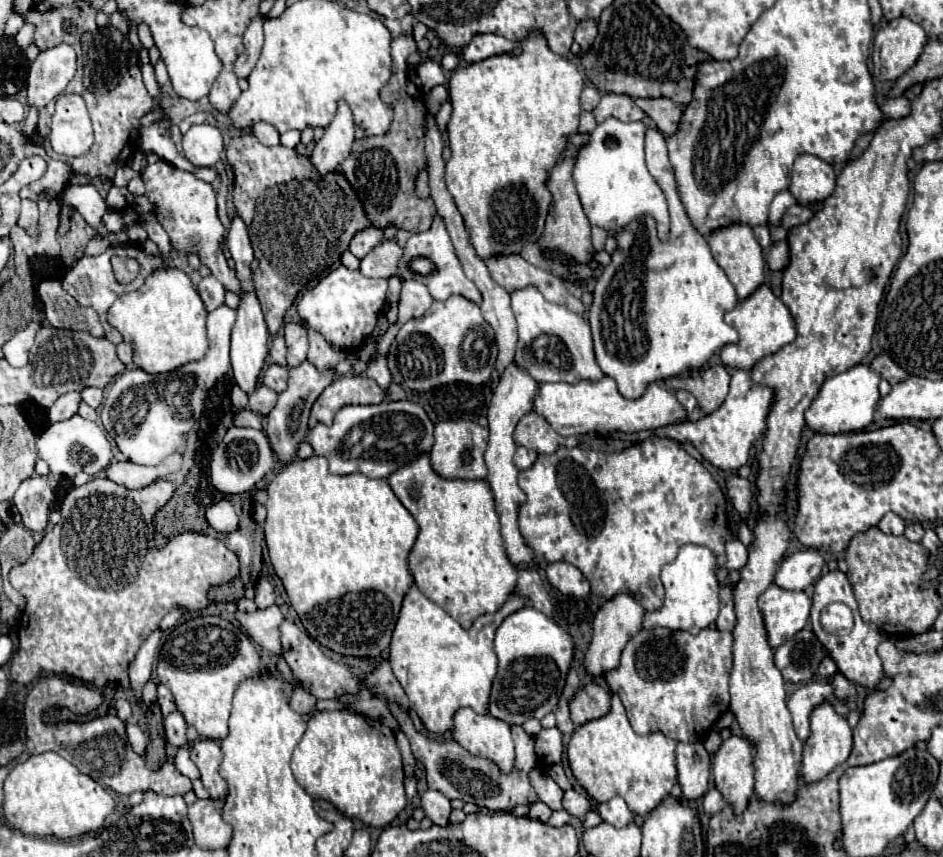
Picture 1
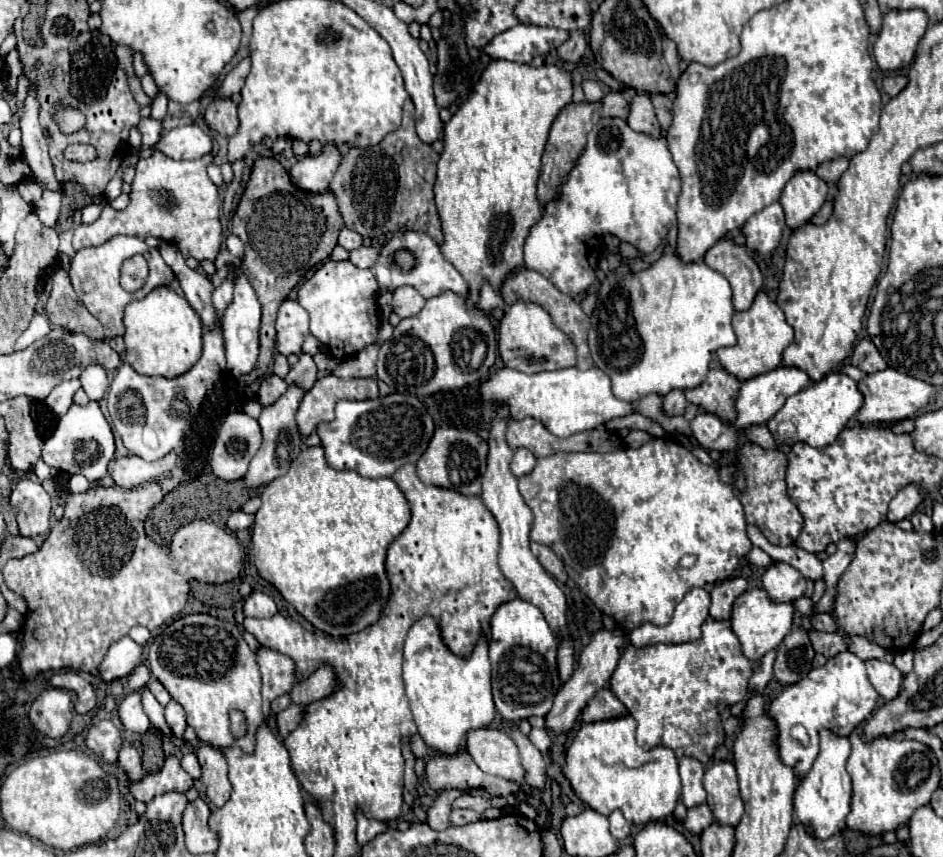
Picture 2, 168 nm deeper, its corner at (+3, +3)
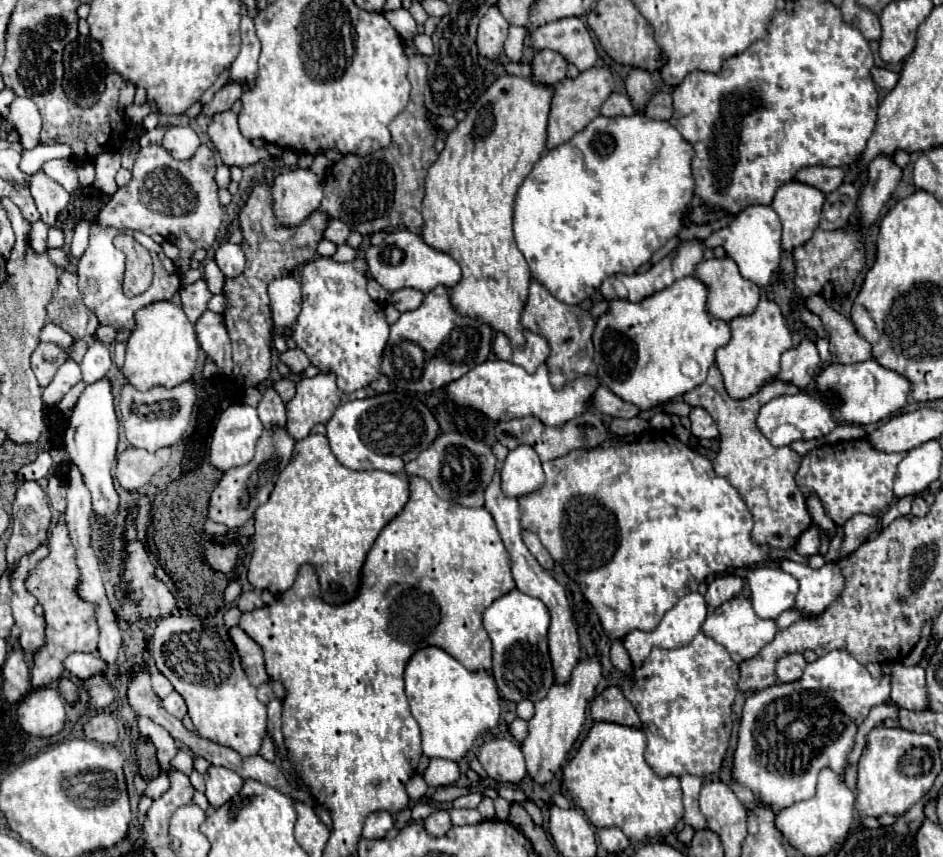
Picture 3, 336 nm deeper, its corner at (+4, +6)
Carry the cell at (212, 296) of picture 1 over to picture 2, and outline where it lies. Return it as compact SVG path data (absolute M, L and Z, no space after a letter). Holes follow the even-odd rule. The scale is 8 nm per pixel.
M159 241L157 249L159 249L161 257L165 259L165 263L173 269L175 277L179 279L187 303L193 307L193 311L199 315L199 319L203 323L203 331L217 329L217 313L211 303L213 285L211 285L209 277L189 269L185 263L185 257L177 255L177 247L173 247L171 243Z

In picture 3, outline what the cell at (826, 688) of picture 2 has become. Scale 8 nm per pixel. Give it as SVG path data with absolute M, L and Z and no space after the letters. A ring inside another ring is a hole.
M832 650L808 664L802 678L790 684L774 684L750 696L738 728L738 746L734 750L734 778L748 786L762 804L786 808L788 804L808 800L816 792L820 768L832 768L838 774L846 770L846 756L852 750L854 734L872 706L884 704L890 696L888 678L872 678L866 666L844 650Z

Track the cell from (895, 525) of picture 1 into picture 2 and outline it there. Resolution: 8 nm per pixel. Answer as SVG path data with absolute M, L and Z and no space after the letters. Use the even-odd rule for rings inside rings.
M907 483L905 487L901 487L901 491L891 499L889 503L889 513L887 519L891 523L897 523L905 517L909 517L923 501L923 489L917 483Z

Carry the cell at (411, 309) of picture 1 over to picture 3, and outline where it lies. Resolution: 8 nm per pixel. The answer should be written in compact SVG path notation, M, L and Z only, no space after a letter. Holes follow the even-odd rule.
M400 288L392 294L392 306L398 312L408 312L408 310L416 310L424 300L424 294L420 290L414 288Z

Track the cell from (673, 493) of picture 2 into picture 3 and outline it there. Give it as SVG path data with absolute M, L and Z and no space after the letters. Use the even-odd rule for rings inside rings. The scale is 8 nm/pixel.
M650 430L636 442L618 448L572 450L568 456L544 462L542 468L546 474L542 488L520 496L522 528L536 532L550 556L580 584L584 598L600 616L602 628L610 638L626 636L636 628L654 630L676 600L698 590L710 574L778 558L808 562L794 548L782 550L756 544L750 536L752 514L742 496L714 472L708 458L682 444L670 432Z

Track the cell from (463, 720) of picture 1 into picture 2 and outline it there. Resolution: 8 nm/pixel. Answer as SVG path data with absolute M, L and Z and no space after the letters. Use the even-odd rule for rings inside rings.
M493 727L475 729L467 733L467 751L477 763L477 767L489 775L503 777L527 789L525 769L513 739Z

